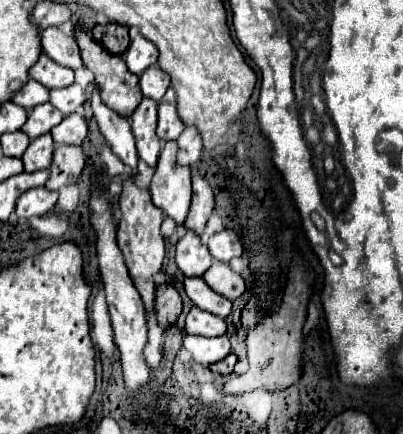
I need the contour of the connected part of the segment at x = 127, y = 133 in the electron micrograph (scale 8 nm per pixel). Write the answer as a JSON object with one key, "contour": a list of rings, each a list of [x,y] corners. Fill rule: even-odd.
{"contour":[[[95,86],[93,90],[93,98],[91,98],[91,106],[93,106],[93,114],[95,120],[99,124],[101,134],[105,136],[107,144],[113,148],[113,152],[127,164],[133,168],[133,172],[137,172],[137,148],[135,148],[135,138],[131,132],[131,124],[129,118],[117,114],[115,110],[107,108],[107,104],[103,104],[101,96],[99,96],[99,86]]]}

